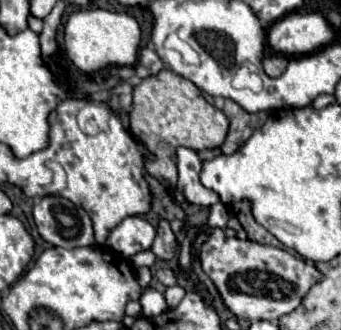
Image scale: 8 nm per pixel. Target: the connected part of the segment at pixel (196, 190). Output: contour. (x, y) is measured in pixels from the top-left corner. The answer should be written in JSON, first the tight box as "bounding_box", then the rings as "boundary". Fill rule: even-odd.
{"bounding_box":[178,147,220,207],"boundary":[[[178,147],[178,189],[182,189],[184,197],[188,203],[202,205],[202,207],[212,207],[214,203],[220,203],[220,197],[212,191],[206,189],[200,181],[200,171],[202,171],[202,159],[194,149],[188,147]]]}

